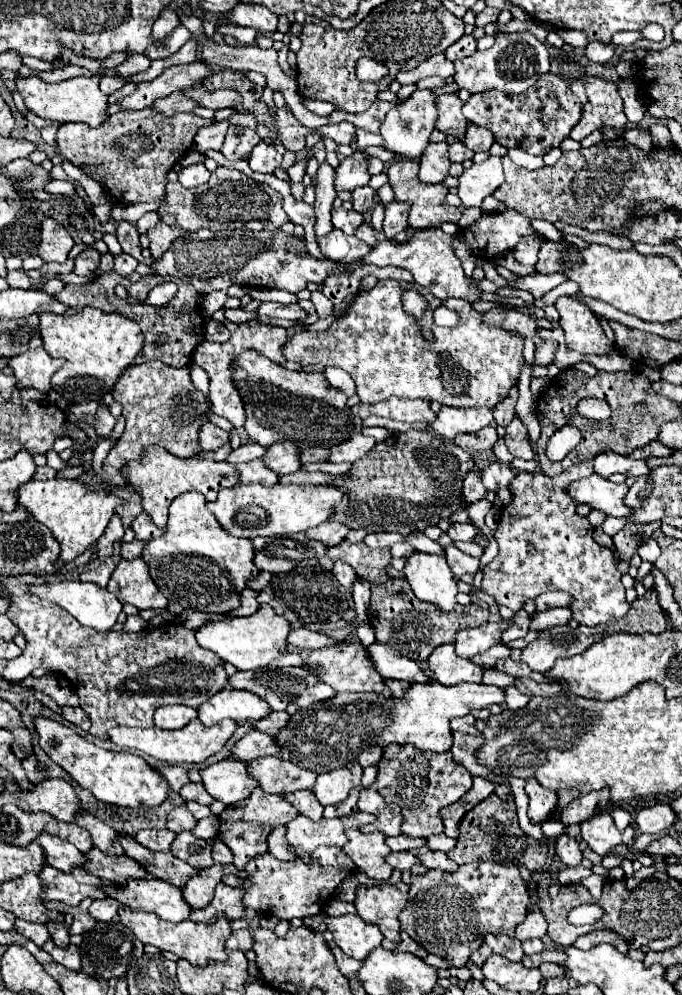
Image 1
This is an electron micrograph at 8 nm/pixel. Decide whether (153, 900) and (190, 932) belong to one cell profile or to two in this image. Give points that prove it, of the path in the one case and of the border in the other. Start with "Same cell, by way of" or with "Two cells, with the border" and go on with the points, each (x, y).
Two cells, with the border (121, 907), (131, 909), (132, 911), (157, 914), (159, 918), (174, 922), (175, 924), (190, 920)

